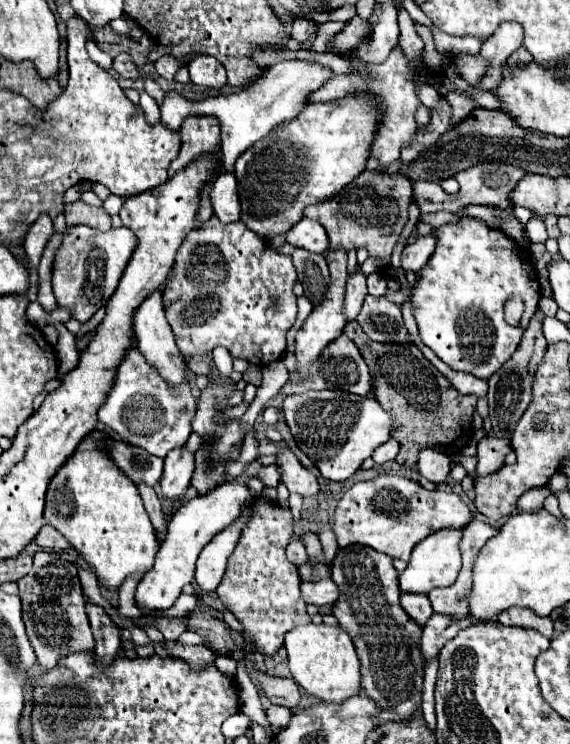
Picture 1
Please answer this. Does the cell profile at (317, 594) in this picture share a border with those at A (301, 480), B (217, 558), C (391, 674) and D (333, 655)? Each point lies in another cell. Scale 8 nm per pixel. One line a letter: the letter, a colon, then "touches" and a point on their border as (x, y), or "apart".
A: apart
B: apart
C: touches (337, 588)
D: apart

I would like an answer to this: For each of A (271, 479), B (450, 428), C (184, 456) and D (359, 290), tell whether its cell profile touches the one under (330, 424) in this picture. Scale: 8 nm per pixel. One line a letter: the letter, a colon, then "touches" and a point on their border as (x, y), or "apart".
A: apart
B: touches (386, 412)
C: apart
D: apart

